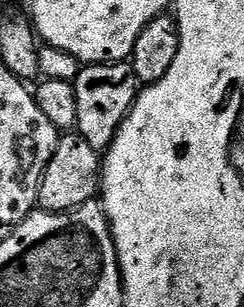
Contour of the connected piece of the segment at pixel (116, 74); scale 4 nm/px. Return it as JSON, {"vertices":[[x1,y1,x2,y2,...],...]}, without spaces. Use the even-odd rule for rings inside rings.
{"vertices":[[132,63,84,65,77,79,73,81,73,89,79,105,76,135,87,138,87,142,96,152,108,152,119,126,137,100,139,81,133,72]]}

